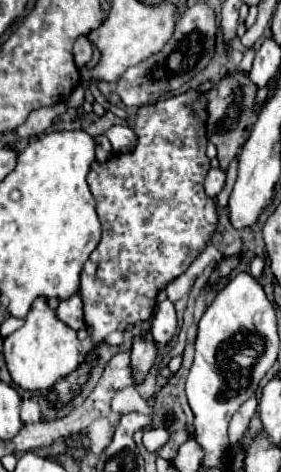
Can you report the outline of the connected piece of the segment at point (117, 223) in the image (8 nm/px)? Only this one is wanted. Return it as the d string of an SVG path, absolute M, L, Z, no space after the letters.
M199 89L139 107L133 127L139 137L137 147L129 155L113 155L107 163L95 161L91 165L87 183L95 197L103 237L97 249L99 263L93 291L81 293L81 299L93 349L73 373L53 385L49 401L55 409L79 395L97 361L95 347L109 333L125 331L129 325L149 319L159 291L187 271L215 233L217 205L203 191L205 175L211 169L205 155L205 121L207 93Z

